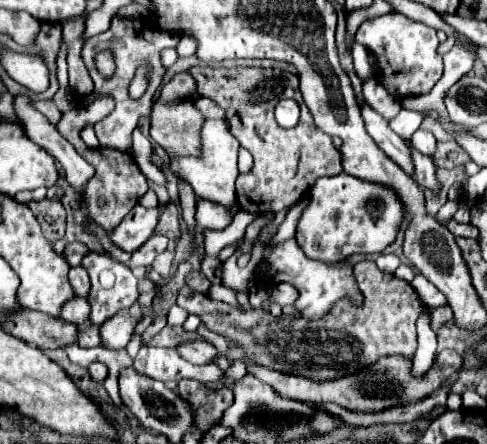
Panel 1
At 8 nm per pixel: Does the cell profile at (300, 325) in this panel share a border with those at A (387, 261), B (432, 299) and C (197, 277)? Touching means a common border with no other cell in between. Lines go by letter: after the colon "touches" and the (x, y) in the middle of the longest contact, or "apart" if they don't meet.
A: touches (382, 270)
B: touches (424, 302)
C: touches (197, 290)

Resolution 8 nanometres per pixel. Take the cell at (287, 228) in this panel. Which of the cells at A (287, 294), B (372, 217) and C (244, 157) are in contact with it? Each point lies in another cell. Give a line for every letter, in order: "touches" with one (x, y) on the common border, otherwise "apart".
A: apart
B: touches (300, 215)
C: apart

